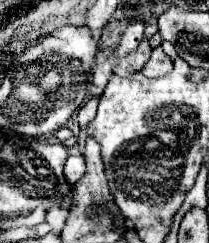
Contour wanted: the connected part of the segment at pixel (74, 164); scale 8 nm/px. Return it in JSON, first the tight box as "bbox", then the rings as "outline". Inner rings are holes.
{"bbox":[63,154,85,184],"outline":[[[81,154],[69,156],[67,162],[65,162],[65,168],[63,168],[63,174],[67,176],[67,180],[71,184],[75,184],[83,176],[83,172],[85,172],[85,160],[83,160],[83,156]]]}

